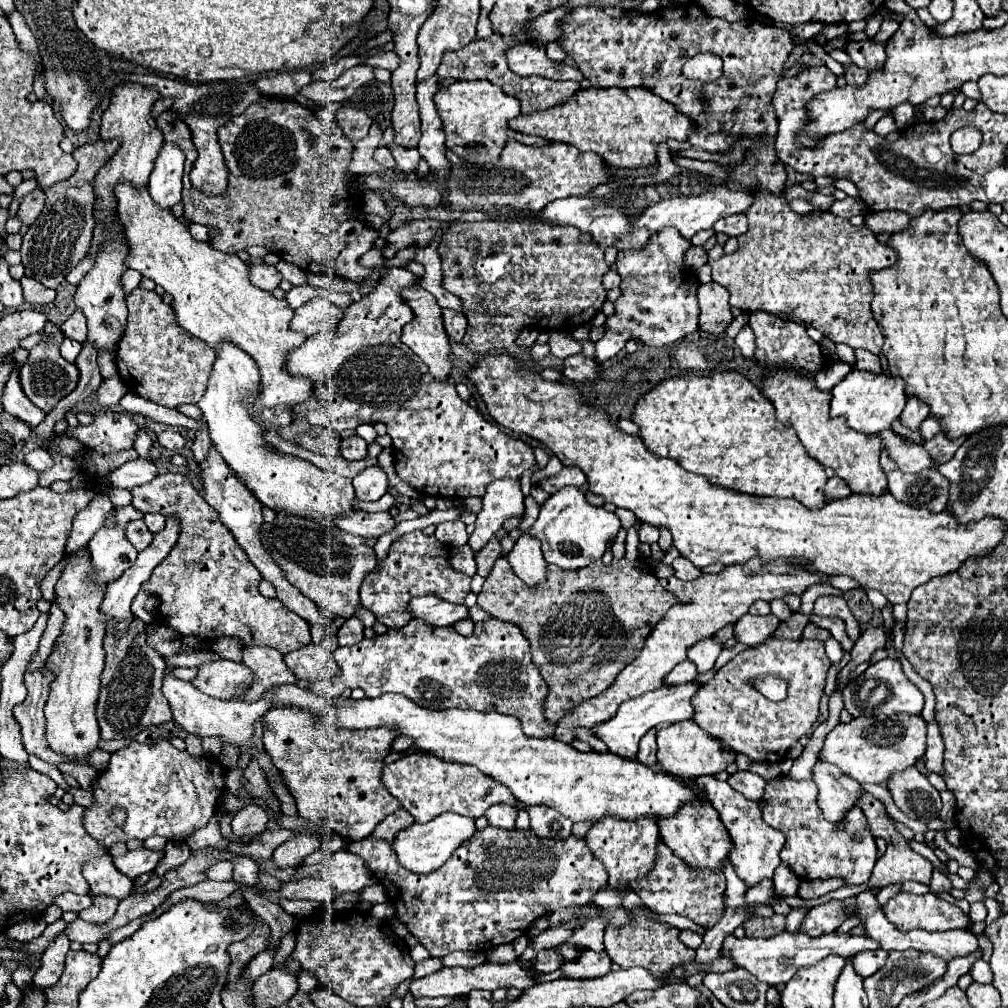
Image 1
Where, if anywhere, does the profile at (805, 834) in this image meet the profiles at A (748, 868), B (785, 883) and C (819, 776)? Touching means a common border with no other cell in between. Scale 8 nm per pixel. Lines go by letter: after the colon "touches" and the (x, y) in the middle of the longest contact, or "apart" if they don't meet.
A: touches (775, 829)
B: touches (792, 870)
C: touches (820, 807)

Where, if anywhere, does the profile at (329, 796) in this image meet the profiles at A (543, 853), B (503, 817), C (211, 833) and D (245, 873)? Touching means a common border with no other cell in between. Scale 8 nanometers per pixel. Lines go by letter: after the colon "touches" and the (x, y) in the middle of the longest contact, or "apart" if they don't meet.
A: touches (376, 825)
B: apart
C: apart
D: apart

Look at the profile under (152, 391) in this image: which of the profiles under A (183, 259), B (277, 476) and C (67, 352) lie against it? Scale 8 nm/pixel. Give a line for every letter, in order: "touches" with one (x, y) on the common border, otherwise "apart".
A: touches (188, 331)
B: touches (208, 377)
C: apart

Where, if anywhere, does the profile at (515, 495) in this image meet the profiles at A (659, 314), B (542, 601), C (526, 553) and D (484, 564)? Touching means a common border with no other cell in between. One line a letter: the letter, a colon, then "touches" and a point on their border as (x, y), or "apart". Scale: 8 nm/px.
A: apart
B: apart
C: apart
D: touches (485, 544)

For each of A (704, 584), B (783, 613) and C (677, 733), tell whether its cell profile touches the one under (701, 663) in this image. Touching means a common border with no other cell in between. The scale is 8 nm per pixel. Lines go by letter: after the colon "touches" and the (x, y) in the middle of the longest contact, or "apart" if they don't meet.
A: touches (696, 643)
B: apart
C: apart

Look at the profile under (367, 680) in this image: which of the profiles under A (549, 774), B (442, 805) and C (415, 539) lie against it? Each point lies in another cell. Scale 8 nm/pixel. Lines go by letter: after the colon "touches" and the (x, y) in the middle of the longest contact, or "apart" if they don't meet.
A: touches (462, 709)
B: apart
C: touches (403, 626)

